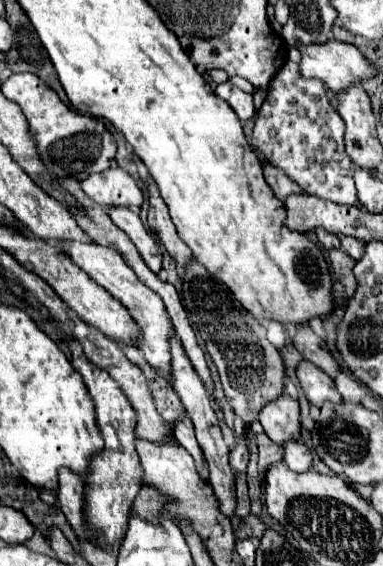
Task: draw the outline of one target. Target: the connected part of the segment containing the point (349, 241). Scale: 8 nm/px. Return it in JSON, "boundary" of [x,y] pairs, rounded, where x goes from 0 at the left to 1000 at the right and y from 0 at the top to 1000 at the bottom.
{"boundary":[[[885,415],[885,422],[890,422],[890,440],[901,447],[911,447],[927,461],[937,461],[937,454],[948,451],[953,429],[937,426],[937,422],[927,422],[927,419],[906,419],[906,415]]]}

